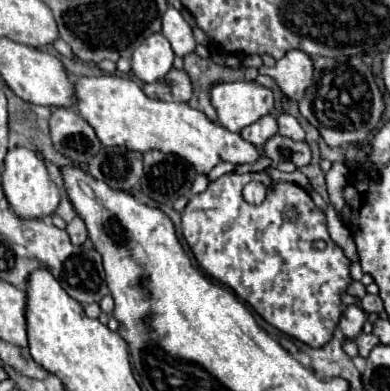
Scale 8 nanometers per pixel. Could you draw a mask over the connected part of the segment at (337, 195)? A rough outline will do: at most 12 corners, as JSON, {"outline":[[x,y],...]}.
{"outline":[[334,161],[326,173],[330,203],[340,219],[344,209],[342,187],[348,179],[346,165]]}

